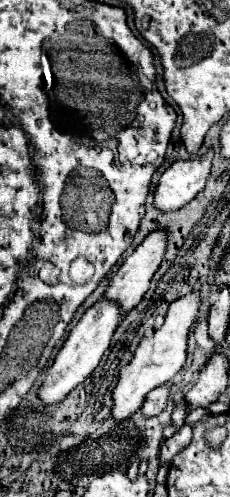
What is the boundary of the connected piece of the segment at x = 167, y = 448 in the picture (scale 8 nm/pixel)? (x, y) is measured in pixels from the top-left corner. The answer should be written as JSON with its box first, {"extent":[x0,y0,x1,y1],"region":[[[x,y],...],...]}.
{"extent":[160,424,192,466],"region":[[[188,424],[182,426],[182,430],[176,432],[172,438],[164,440],[164,442],[162,442],[162,448],[160,448],[160,466],[168,466],[170,460],[172,460],[186,444],[190,444],[190,440],[192,440],[192,430],[190,430]]]}

